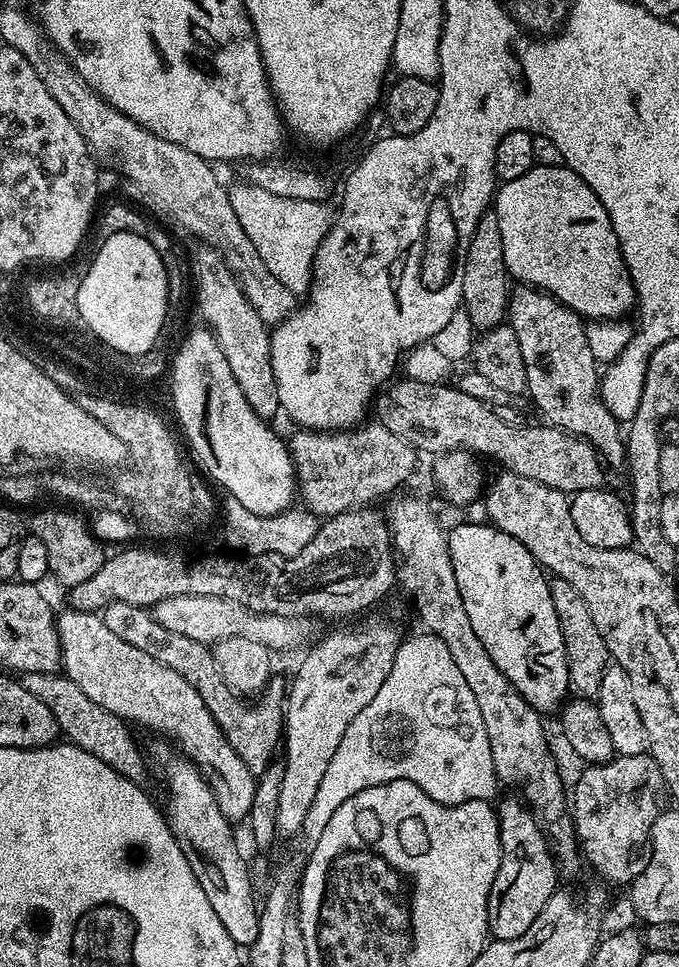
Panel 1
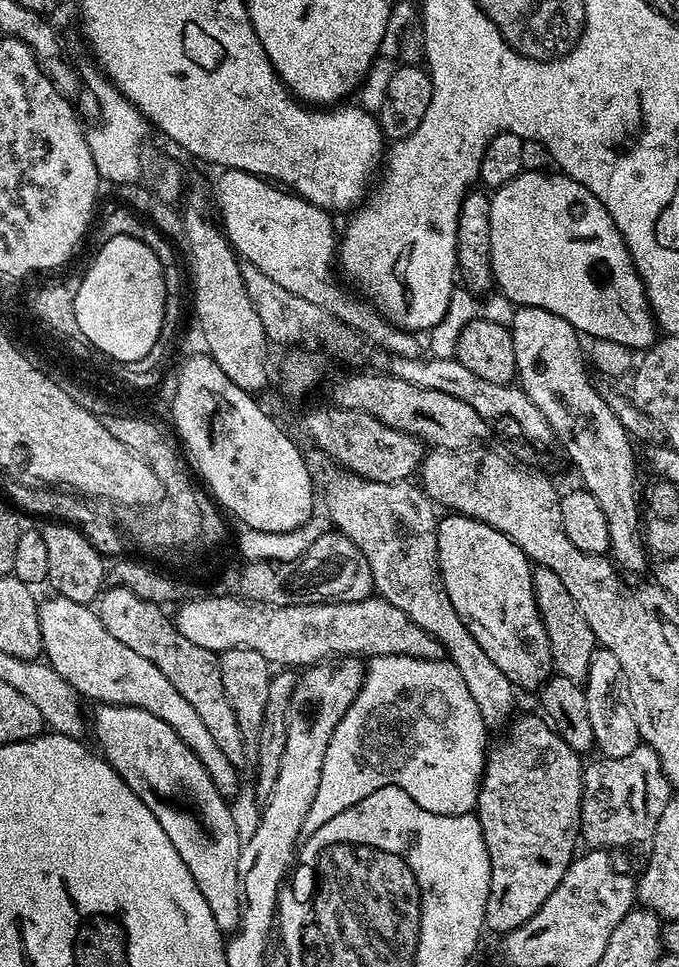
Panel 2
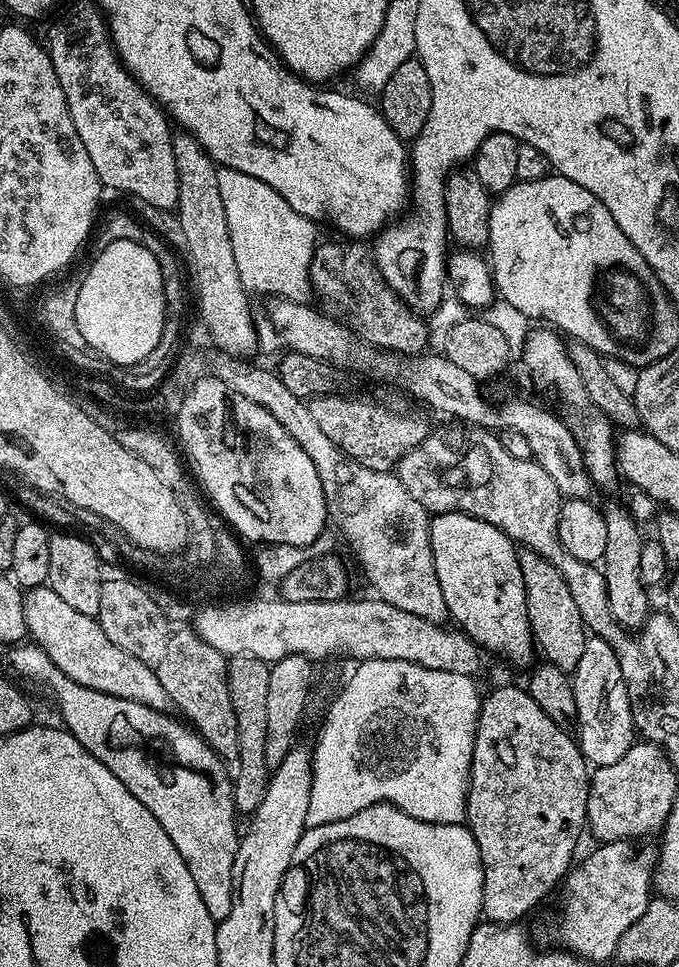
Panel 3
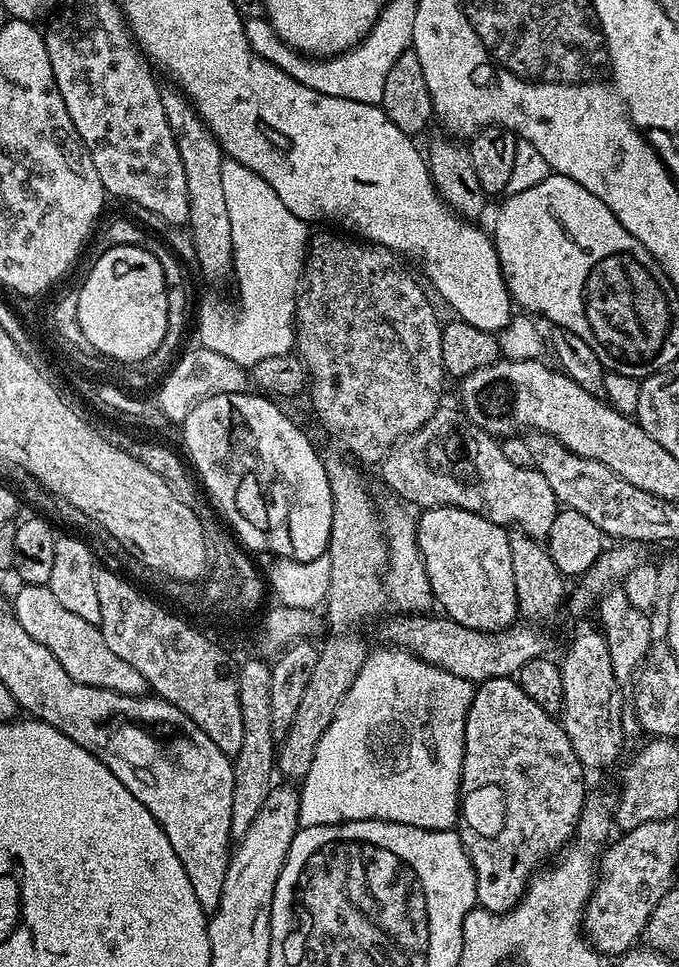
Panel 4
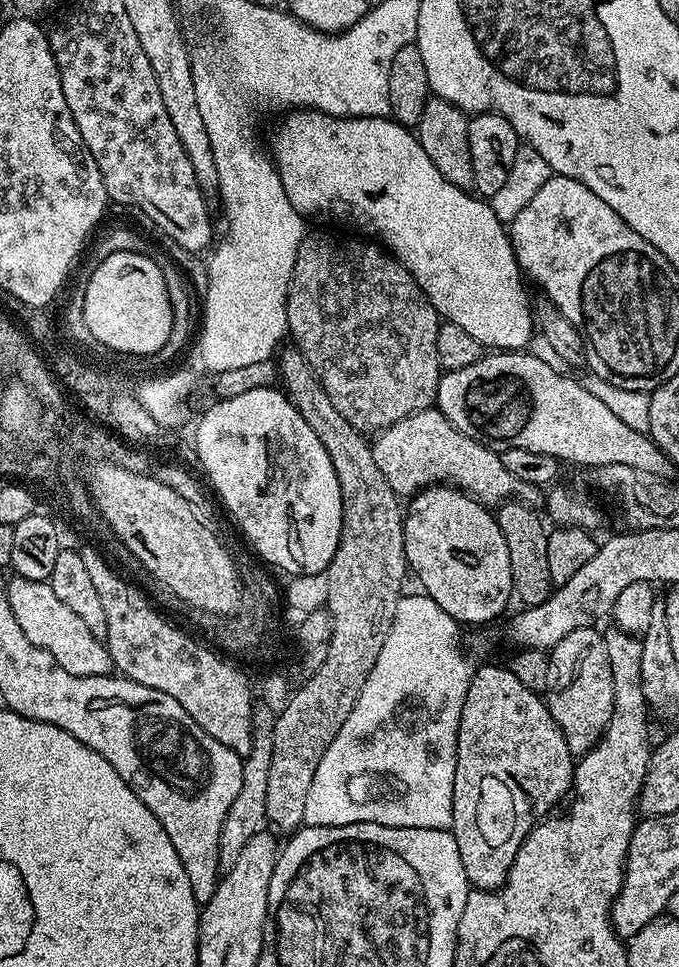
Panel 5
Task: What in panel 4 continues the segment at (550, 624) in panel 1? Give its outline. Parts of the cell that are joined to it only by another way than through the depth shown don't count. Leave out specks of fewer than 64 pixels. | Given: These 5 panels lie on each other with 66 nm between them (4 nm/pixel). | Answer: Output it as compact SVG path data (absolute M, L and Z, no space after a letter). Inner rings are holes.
M437 506L419 513L416 537L435 603L444 607L443 615L483 632L501 632L517 623L510 542L501 525L461 508Z

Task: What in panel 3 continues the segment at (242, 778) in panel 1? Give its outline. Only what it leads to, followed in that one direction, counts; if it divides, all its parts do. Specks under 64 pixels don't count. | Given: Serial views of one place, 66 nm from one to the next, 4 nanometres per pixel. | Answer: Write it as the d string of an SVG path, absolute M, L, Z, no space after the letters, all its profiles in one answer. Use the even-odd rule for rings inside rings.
M47 586L31 589L24 598L24 621L28 627L28 636L42 649L74 682L82 686L90 686L90 690L98 690L102 694L110 694L118 698L126 698L130 702L142 702L142 706L150 706L159 712L168 712L170 701L162 682L143 662L138 662L134 654L126 654L119 646L114 646L110 638L102 630L100 621L78 614L54 594L54 590Z

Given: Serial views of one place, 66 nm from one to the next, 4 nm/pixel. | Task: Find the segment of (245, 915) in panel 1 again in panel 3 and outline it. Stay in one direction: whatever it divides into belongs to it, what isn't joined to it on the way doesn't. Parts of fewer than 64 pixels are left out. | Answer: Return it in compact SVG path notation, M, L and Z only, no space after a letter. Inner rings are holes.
M21 642L11 649L8 660L12 668L20 676L29 676L36 684L41 684L52 695L54 703L60 707L59 723L70 735L87 750L89 756L98 758L102 766L110 770L158 818L162 830L170 837L170 842L182 854L182 862L186 862L186 870L190 870L190 878L194 878L194 886L198 886L198 895L210 913L210 918L217 922L227 918L232 905L232 879L234 878L234 858L238 854L241 833L236 832L236 803L232 801L232 781L225 761L217 756L216 751L200 737L183 719L168 712L159 712L150 706L142 706L142 702L130 702L126 698L118 698L110 694L102 694L98 690L90 690L90 686L82 686L74 682L34 642Z

